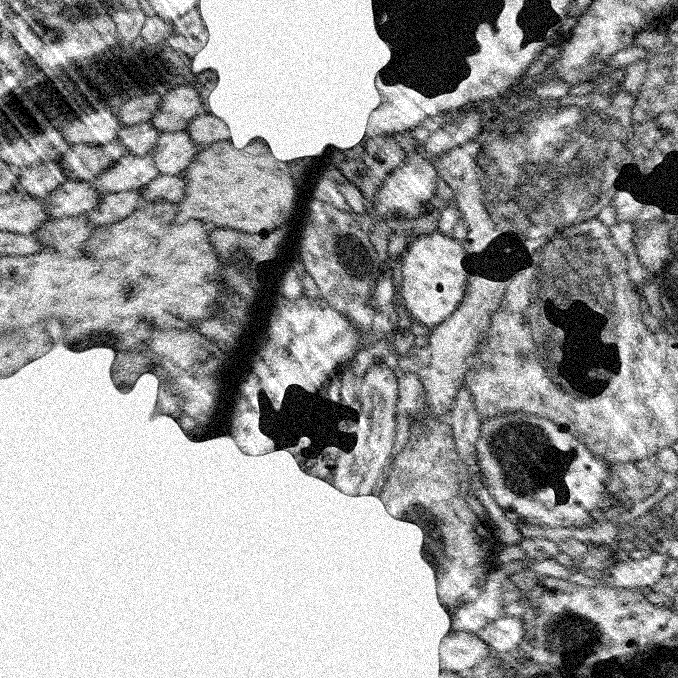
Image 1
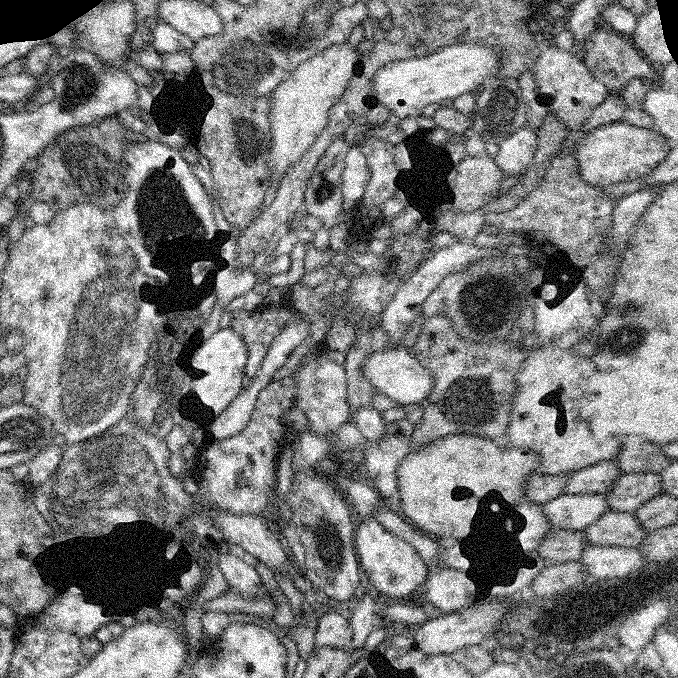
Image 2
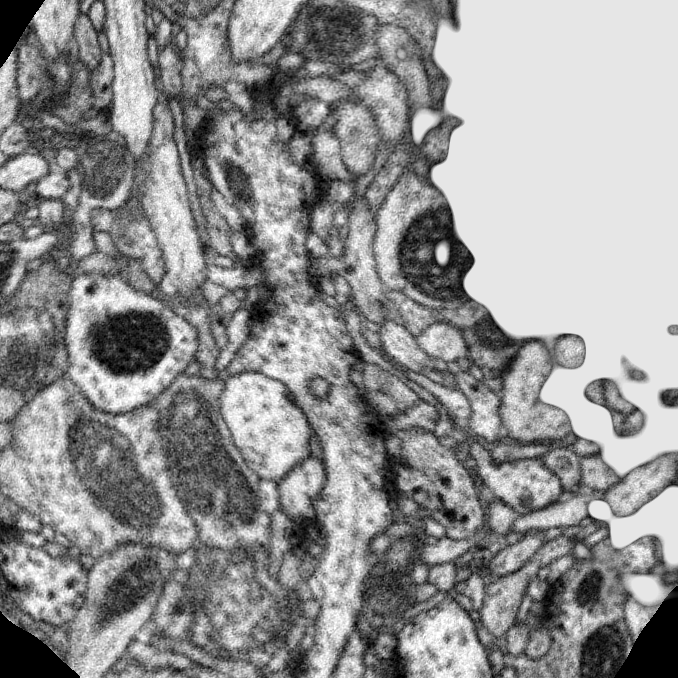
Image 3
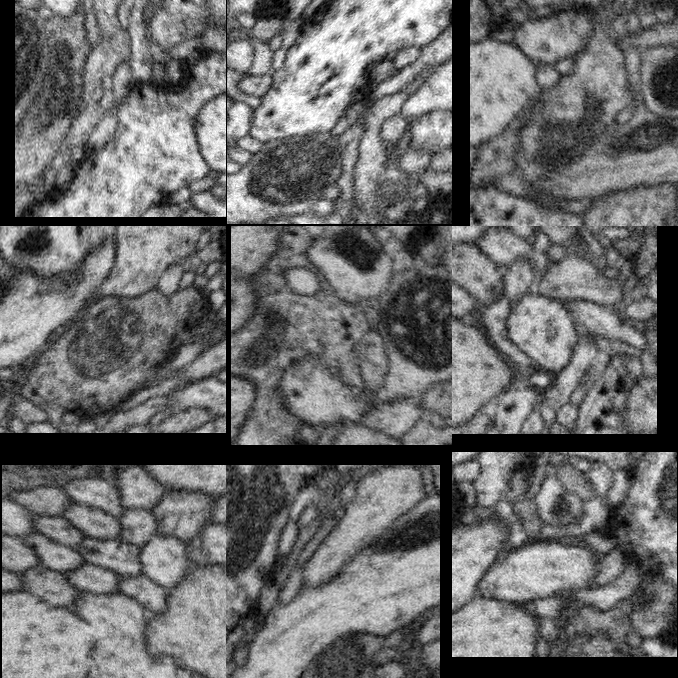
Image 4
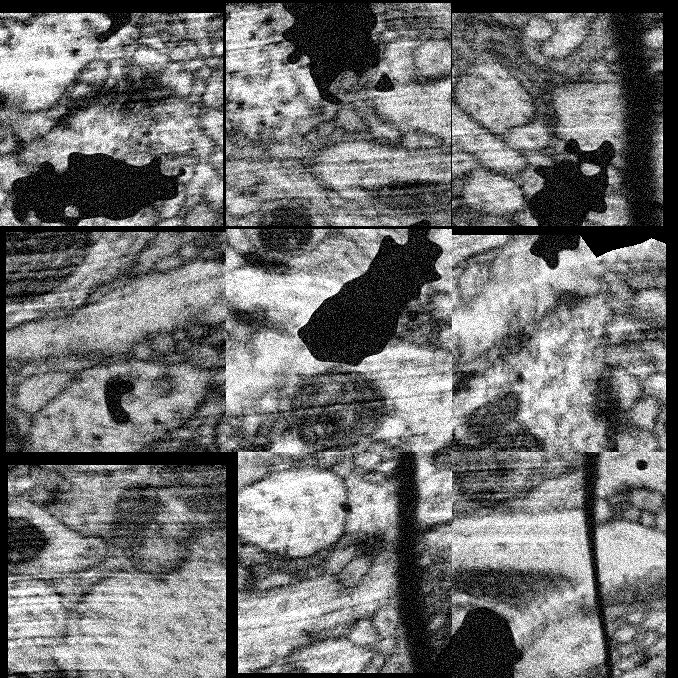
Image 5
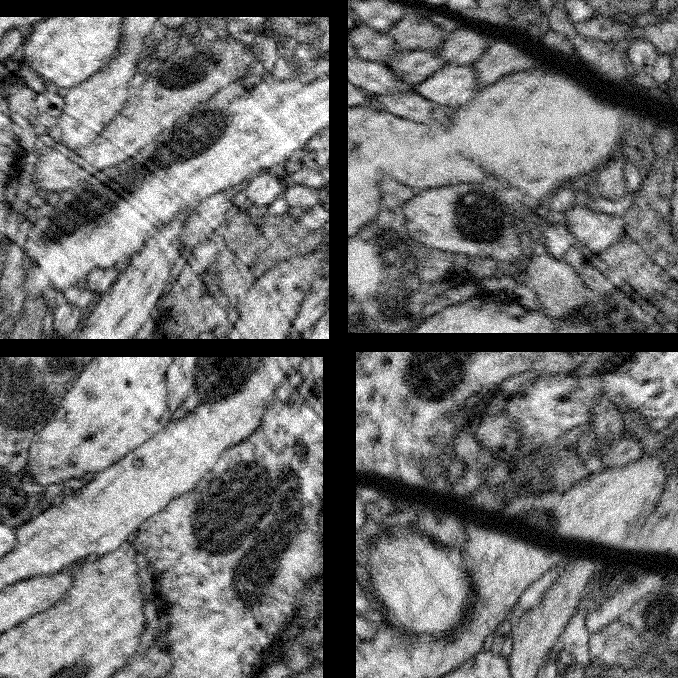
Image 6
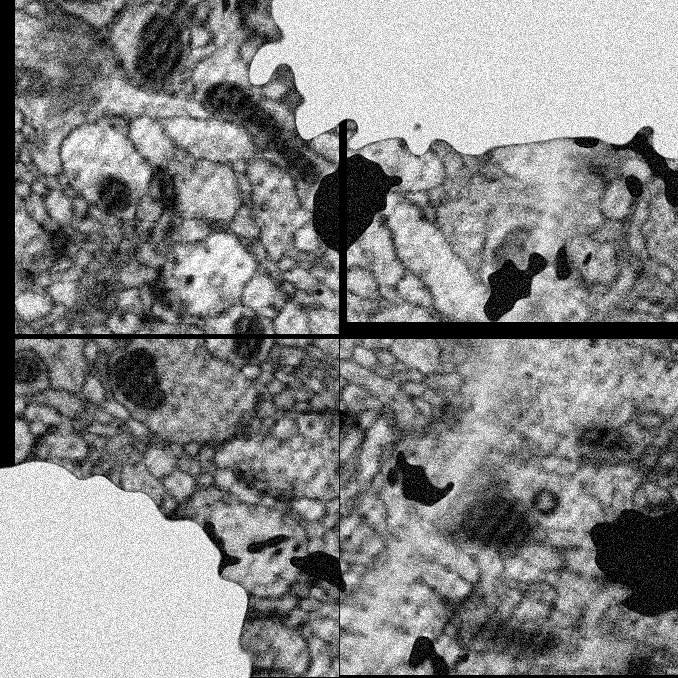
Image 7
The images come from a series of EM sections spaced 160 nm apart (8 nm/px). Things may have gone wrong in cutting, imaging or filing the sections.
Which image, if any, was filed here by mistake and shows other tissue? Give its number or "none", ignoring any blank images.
7

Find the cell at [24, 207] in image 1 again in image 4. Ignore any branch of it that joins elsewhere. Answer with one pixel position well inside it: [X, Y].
[12, 554]

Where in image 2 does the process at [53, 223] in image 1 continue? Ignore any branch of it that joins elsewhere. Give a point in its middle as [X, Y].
[635, 454]

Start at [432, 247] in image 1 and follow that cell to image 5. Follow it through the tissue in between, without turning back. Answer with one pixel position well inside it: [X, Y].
[299, 513]

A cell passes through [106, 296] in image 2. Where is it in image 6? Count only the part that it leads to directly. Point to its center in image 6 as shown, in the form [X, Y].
[262, 190]

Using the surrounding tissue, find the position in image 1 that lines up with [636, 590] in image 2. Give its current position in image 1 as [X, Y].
[43, 105]

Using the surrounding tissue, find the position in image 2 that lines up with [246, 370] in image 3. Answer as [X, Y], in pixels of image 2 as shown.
[239, 324]

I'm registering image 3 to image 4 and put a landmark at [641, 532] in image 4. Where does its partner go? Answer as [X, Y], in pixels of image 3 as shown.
[254, 84]

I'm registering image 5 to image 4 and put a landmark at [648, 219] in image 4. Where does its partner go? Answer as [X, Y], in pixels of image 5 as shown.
[374, 113]

